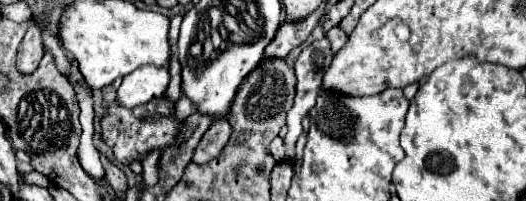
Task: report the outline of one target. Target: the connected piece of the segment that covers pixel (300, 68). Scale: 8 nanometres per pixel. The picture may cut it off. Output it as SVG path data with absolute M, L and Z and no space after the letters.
M327 38L315 40L307 48L301 50L299 58L295 60L295 76L297 76L297 88L295 88L295 100L293 108L287 112L287 136L283 138L285 142L285 154L289 164L295 162L295 142L299 134L303 132L301 128L301 118L315 106L315 100L321 92L321 78L325 70L329 68L333 60L331 44Z

